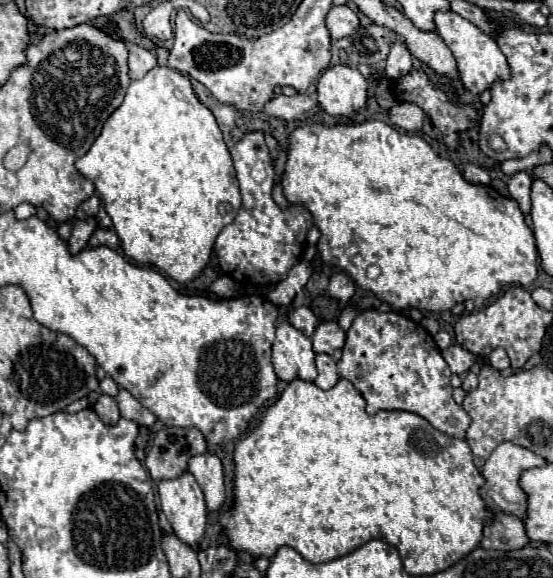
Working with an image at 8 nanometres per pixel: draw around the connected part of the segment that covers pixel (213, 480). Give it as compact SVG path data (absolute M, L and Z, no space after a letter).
M210 452L194 456L188 462L188 470L196 478L196 482L200 484L206 496L208 512L220 510L226 502L226 488L224 488L224 474L218 456Z

